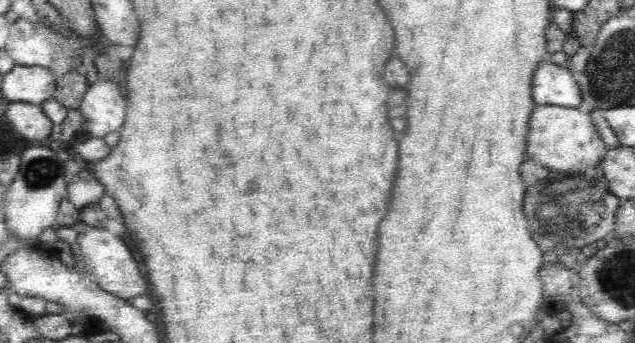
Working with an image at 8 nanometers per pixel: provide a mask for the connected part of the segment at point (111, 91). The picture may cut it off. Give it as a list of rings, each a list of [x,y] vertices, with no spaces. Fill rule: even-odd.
[[[98,78],[91,81],[78,110],[84,117],[79,135],[83,139],[104,138],[112,131],[119,132],[126,116],[127,100],[121,81]]]

